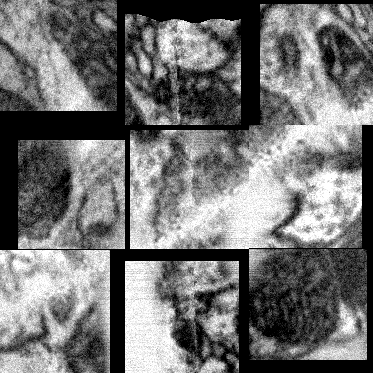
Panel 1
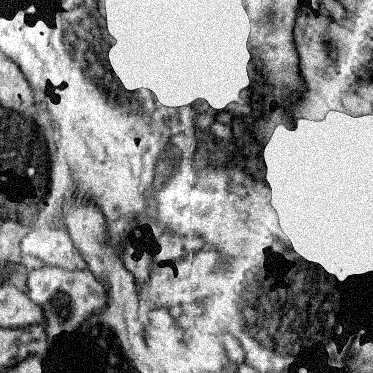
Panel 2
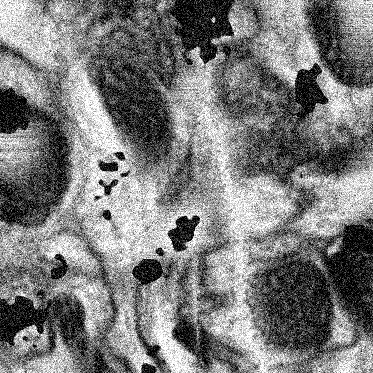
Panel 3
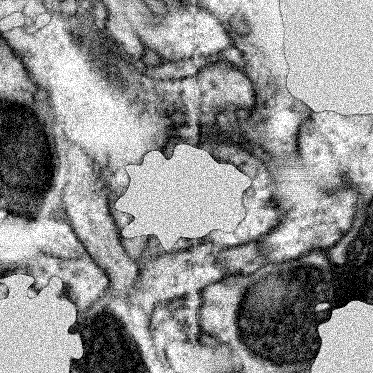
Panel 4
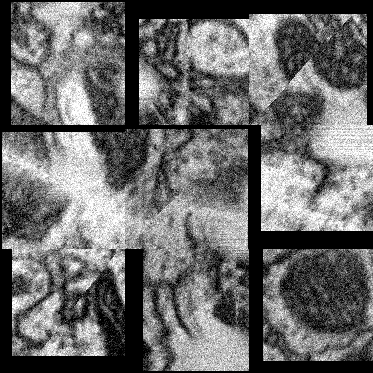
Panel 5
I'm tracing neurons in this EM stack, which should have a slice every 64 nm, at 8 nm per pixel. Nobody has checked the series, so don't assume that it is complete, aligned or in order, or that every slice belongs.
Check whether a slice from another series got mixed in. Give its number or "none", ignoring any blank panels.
none

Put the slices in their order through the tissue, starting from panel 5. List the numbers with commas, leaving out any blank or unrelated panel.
5, 3, 1, 2, 4

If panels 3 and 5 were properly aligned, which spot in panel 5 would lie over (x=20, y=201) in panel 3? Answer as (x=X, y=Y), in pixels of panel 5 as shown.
(x=19, y=215)

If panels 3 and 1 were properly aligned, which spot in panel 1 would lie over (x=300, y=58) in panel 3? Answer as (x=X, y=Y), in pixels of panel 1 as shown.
(x=303, y=76)

